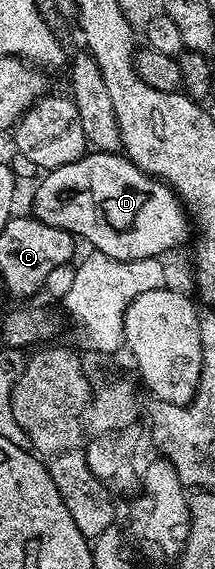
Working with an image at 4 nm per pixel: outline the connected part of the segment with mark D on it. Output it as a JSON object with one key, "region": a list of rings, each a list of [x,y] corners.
{"region":[[[92,150],[90,153],[83,154],[79,160],[71,164],[61,165],[59,168],[48,170],[46,174],[38,180],[39,188],[35,191],[35,211],[34,218],[45,221],[45,225],[53,225],[57,229],[65,229],[69,234],[75,236],[76,240],[83,241],[88,239],[94,250],[105,253],[105,257],[113,257],[117,261],[137,261],[138,259],[153,259],[156,257],[166,256],[166,251],[171,251],[183,238],[189,235],[189,219],[183,210],[183,205],[176,197],[174,191],[167,184],[162,183],[159,179],[152,179],[136,163],[131,162],[126,154],[116,153],[114,151],[97,151]]]}

